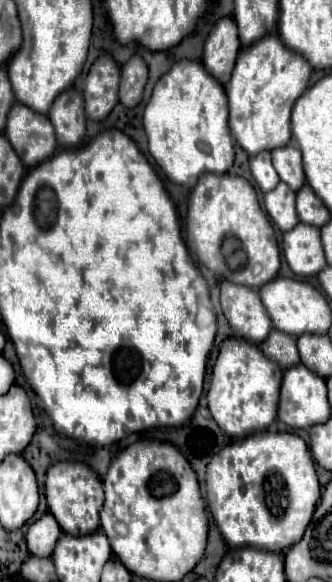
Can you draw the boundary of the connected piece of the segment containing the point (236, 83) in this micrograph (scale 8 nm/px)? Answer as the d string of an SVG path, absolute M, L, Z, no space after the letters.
M267 34L253 46L241 50L241 54L237 56L233 78L227 82L225 90L229 98L231 134L249 156L259 154L261 150L273 150L277 146L289 144L291 108L307 88L309 78L309 62L305 62L301 54L293 54L293 50L289 50L277 34Z

